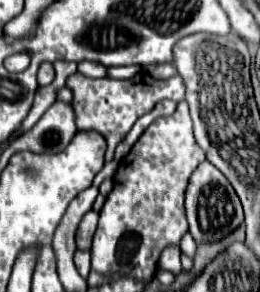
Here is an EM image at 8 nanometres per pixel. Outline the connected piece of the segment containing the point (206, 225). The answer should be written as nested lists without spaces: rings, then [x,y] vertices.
[[[204,160],[190,176],[190,182],[186,188],[186,218],[190,224],[190,234],[200,244],[222,240],[244,222],[242,204],[234,188],[224,178],[224,174],[216,166],[212,166],[208,160]]]

